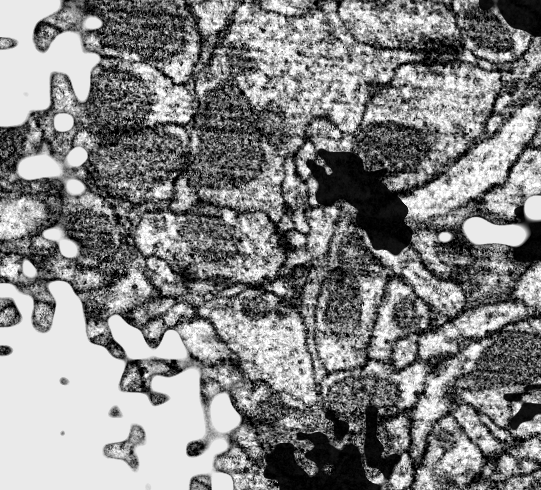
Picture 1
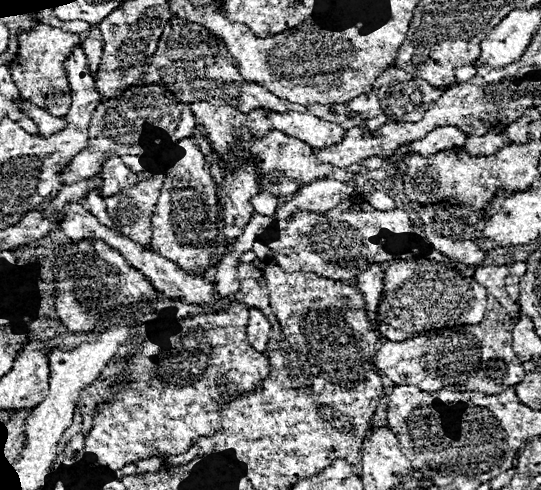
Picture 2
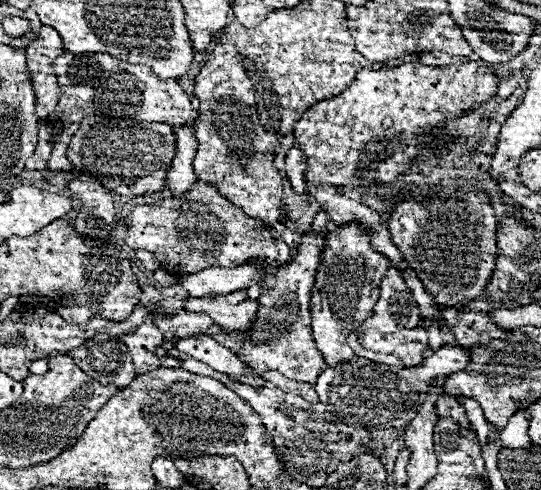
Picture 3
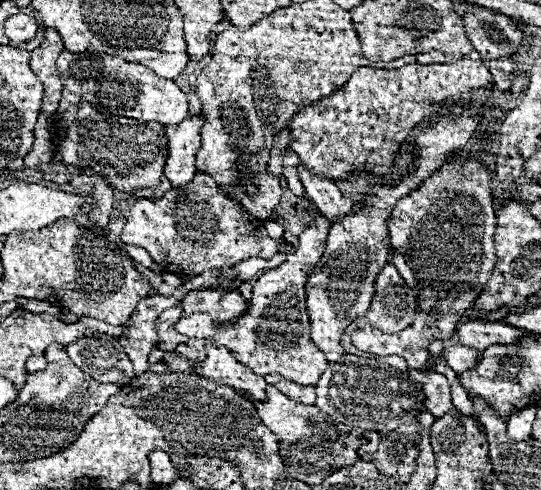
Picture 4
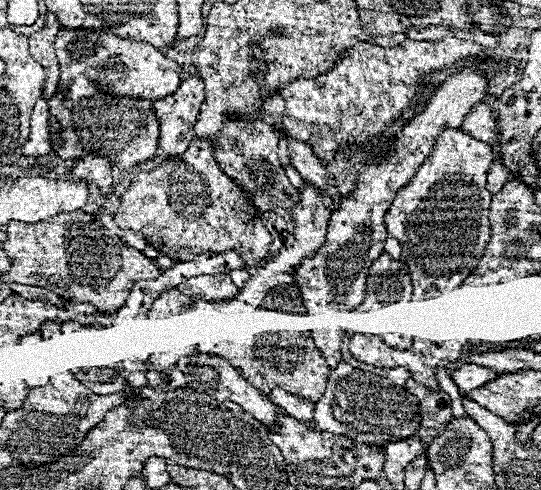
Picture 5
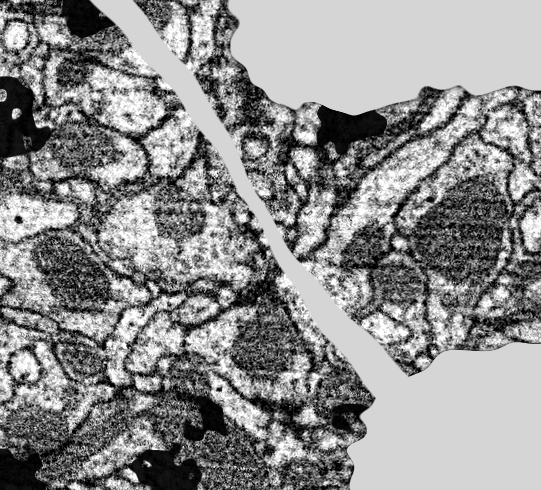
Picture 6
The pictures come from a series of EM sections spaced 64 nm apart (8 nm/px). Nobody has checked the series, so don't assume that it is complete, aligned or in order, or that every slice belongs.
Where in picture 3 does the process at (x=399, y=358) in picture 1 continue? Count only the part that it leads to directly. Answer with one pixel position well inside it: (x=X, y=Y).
(x=410, y=344)

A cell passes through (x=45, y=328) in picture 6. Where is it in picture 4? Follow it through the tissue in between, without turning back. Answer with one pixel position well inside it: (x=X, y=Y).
(x=29, y=305)

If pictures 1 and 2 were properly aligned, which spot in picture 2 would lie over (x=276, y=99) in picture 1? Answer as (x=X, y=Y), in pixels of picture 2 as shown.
(x=298, y=389)

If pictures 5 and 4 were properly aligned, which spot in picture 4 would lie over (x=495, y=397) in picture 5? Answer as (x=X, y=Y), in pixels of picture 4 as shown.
(x=492, y=381)

